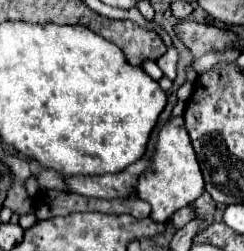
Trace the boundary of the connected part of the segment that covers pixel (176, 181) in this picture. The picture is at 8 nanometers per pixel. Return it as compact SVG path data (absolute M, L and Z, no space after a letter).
M170 118L164 124L164 128L158 134L156 154L152 156L152 160L154 164L138 178L138 196L152 206L150 218L154 222L166 222L176 210L192 204L204 194L204 178L200 172L200 164L192 150L190 136L182 118Z

